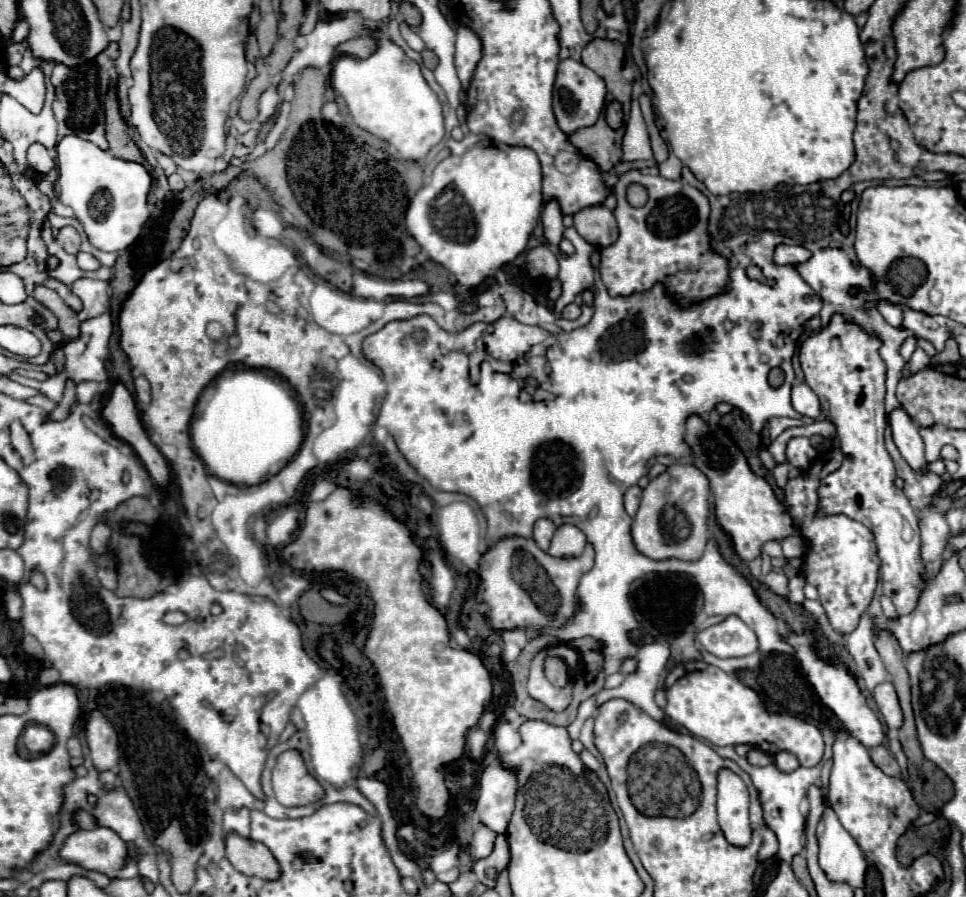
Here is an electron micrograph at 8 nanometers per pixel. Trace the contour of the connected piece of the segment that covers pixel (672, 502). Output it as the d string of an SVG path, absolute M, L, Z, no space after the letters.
M673 464L669 466L661 476L649 482L649 486L643 490L641 506L633 518L631 524L631 538L639 554L651 558L651 560L685 560L695 562L703 556L705 544L707 544L707 514L709 514L709 480L699 472L697 468L691 468L691 464Z

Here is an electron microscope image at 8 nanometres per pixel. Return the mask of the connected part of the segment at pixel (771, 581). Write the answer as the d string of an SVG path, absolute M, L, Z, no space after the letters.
M769 572L765 578L763 578L763 584L775 592L775 594L787 594L787 576L781 574L781 572Z

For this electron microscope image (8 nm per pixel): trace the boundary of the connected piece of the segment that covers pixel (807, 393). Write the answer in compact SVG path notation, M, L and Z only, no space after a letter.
M795 384L793 408L797 412L801 412L803 416L809 416L809 418L817 418L821 414L819 398L815 396L815 392L811 392L811 388L807 388L807 384Z

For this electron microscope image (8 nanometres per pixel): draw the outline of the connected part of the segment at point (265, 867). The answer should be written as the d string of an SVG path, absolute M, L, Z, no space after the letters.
M235 832L225 836L225 856L235 870L247 876L257 876L261 880L275 880L275 876L279 876L279 866L275 864L269 848Z

